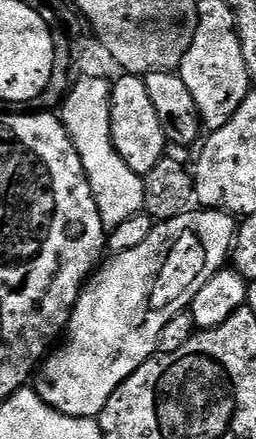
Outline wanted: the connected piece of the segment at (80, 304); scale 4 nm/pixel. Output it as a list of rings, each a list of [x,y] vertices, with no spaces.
[[[214,209],[196,212],[189,211],[169,221],[153,224],[150,239],[134,247],[134,251],[109,256],[95,270],[90,283],[81,288],[62,344],[49,352],[34,377],[34,391],[49,407],[71,417],[99,418],[117,387],[157,352],[162,327],[166,327],[174,315],[185,312],[202,287],[225,268],[238,232],[237,218]]]

